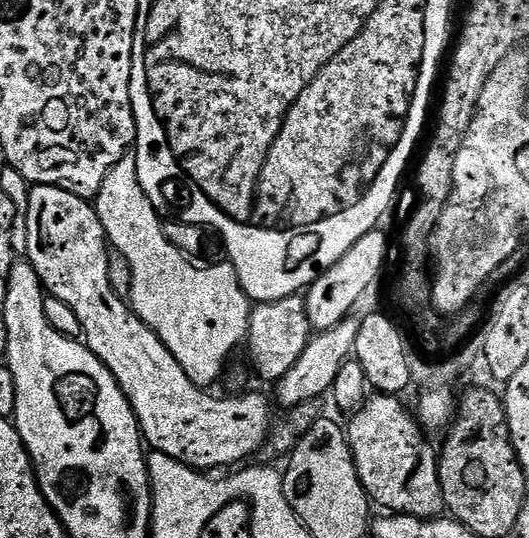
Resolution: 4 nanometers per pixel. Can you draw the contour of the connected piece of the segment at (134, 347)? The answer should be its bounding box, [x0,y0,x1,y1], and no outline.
[26,184,274,470]

